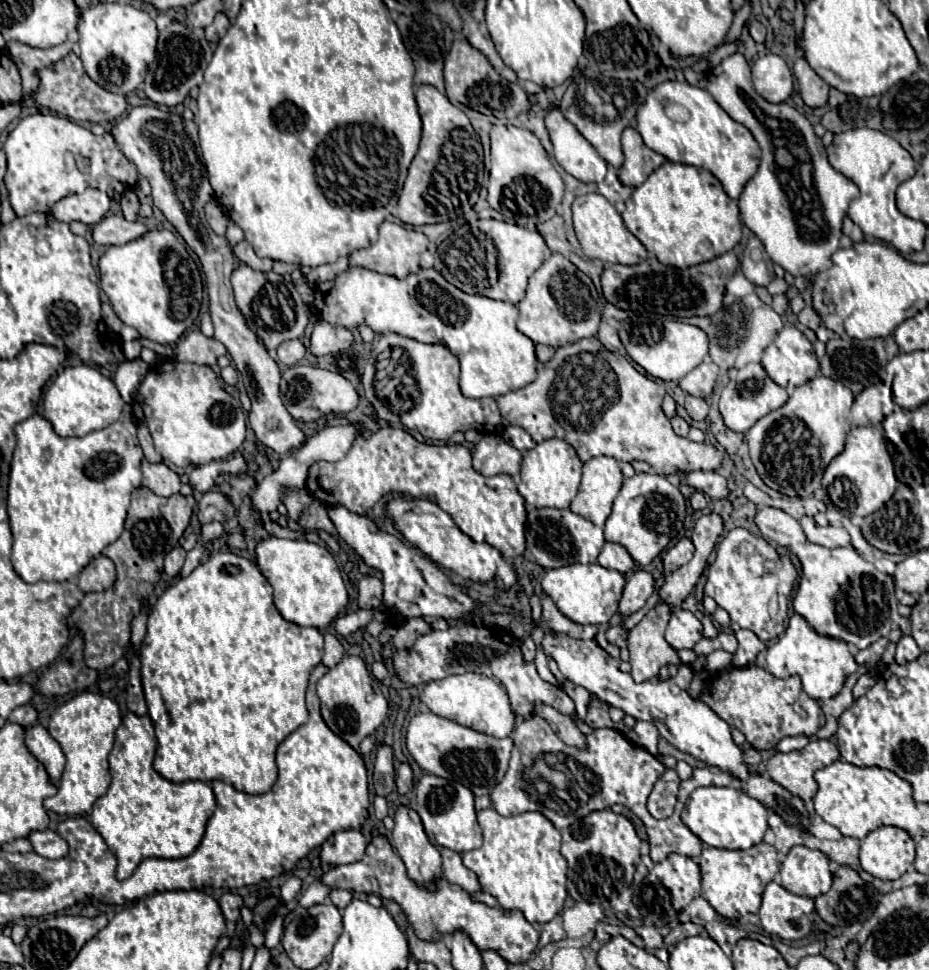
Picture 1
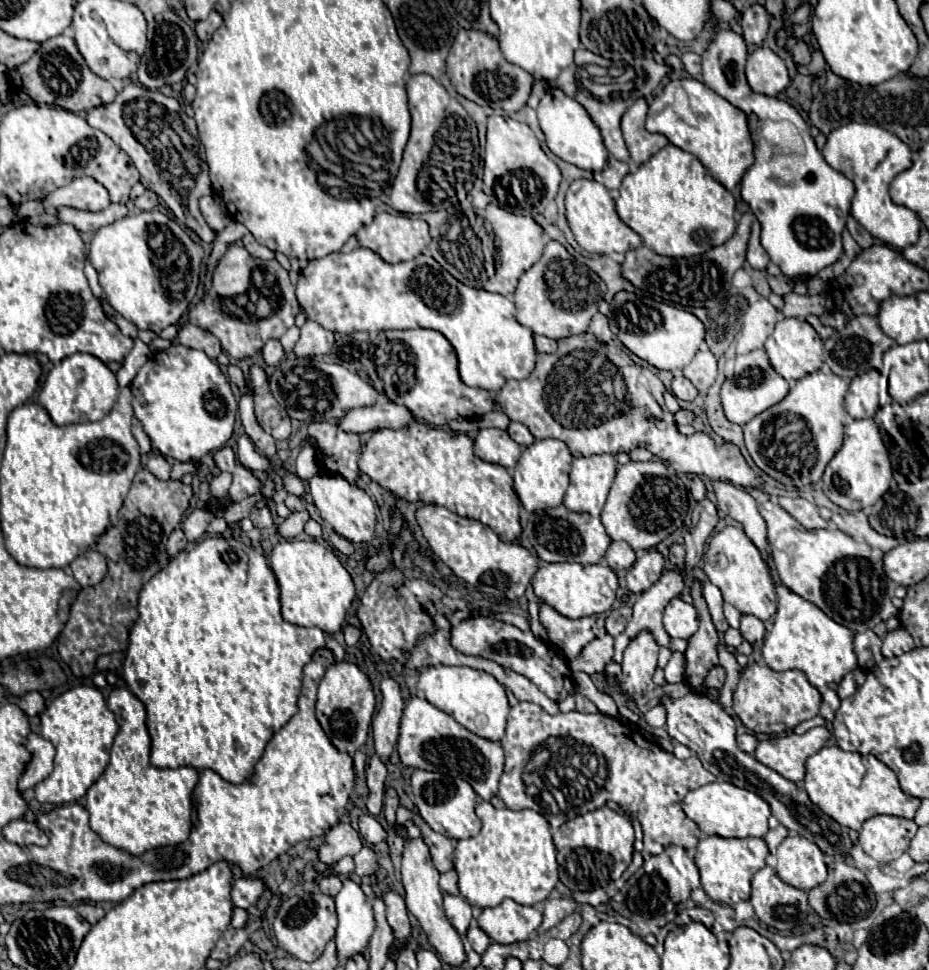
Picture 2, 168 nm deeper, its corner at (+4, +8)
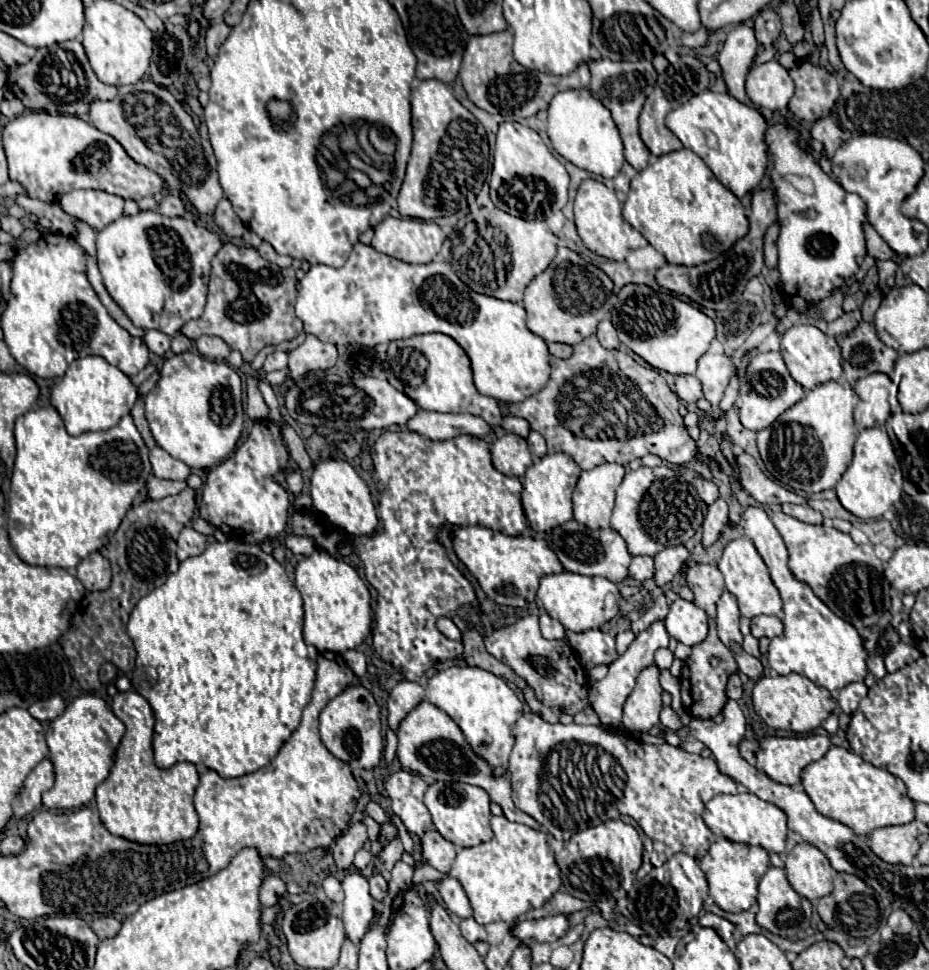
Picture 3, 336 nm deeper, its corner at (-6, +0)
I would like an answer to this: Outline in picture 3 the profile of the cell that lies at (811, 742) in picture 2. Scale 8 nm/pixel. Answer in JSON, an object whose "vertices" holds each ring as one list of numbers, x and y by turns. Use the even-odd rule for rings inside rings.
{"vertices":[[811,734,805,738,765,738,755,752,757,768,771,780,799,786,801,772,815,760,821,760,831,748,829,736]]}

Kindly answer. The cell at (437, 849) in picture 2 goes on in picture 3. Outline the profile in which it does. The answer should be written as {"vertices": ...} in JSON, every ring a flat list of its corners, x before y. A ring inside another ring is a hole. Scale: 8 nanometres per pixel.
{"vertices":[[437,830,425,832,421,838,421,848,423,848,423,858,441,874,449,874,451,864,455,860,455,846,445,840]]}

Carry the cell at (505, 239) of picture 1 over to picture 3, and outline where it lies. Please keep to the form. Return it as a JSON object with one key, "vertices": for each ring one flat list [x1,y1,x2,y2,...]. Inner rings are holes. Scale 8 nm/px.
{"vertices":[[495,210,492,218,501,228,501,232,507,236,507,246,511,252,511,272,507,273,507,279,503,286,493,292,493,297,511,302,521,302,525,286,539,276,553,260,557,252,557,236,547,228,547,224,541,220,527,220,515,218,504,211]]}

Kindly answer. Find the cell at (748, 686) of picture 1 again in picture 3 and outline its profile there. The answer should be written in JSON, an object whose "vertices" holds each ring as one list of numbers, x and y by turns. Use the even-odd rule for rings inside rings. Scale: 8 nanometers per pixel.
{"vertices":[[801,674,789,676,763,676,753,686,753,710,763,718,763,722,773,730,785,730,795,734,809,734,821,726,821,722,833,714,837,700,829,690,817,686]]}

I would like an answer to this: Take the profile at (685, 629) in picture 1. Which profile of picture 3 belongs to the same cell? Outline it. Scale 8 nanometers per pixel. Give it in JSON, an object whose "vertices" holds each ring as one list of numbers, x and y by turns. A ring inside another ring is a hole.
{"vertices":[[679,598,669,606,665,628,669,636,679,640,681,644,695,646,701,644,707,636,707,614,693,602]]}

